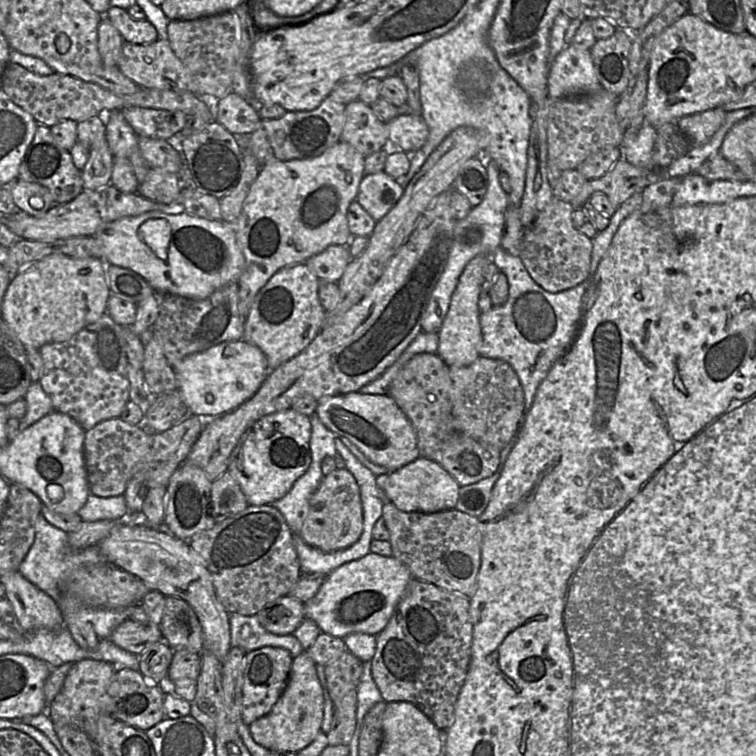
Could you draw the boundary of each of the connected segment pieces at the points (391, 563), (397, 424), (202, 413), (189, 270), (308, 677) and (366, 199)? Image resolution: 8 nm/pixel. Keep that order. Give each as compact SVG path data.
M370 551L328 574L316 595L305 603L305 616L314 620L321 632L342 639L351 633L377 636L389 622L411 578L407 566L395 557Z
M347 394L324 396L315 413L337 437L346 437L373 463L390 471L397 470L420 457L417 435L410 420L387 394Z
M244 339L226 341L184 358L173 367L189 410L202 419L230 412L251 398L266 380L270 369L262 350Z
M149 211L124 217L109 223L94 236L102 244L106 263L131 269L161 294L205 299L217 289L238 282L245 265L233 225L184 211L173 215Z
M307 651L294 657L288 682L282 695L267 715L249 725L254 741L270 752L298 753L310 745L321 731L324 695L316 672L316 665Z
M384 172L363 176L356 196L358 203L377 222L399 201L404 189Z

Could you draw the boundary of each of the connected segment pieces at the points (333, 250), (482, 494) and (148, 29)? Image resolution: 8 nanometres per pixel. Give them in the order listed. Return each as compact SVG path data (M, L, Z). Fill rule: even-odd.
M330 245L305 263L319 279L337 283L350 261L351 256L345 245Z
M500 457L497 471L493 475L474 484L460 486L454 509L478 518L489 503L492 489L501 474L504 464L505 461Z
M110 6L105 17L119 31L125 42L149 44L158 39L156 28L147 19L135 20L126 9Z

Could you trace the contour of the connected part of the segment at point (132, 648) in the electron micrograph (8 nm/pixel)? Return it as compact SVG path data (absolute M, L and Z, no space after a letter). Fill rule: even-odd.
M128 619L114 630L110 640L119 648L140 655L153 644L162 641L163 636L159 626L152 623L140 624Z

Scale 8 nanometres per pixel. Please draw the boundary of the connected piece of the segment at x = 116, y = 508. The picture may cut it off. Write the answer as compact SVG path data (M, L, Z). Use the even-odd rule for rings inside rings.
M90 493L78 515L86 522L98 520L125 522L128 515L125 495L99 497Z

